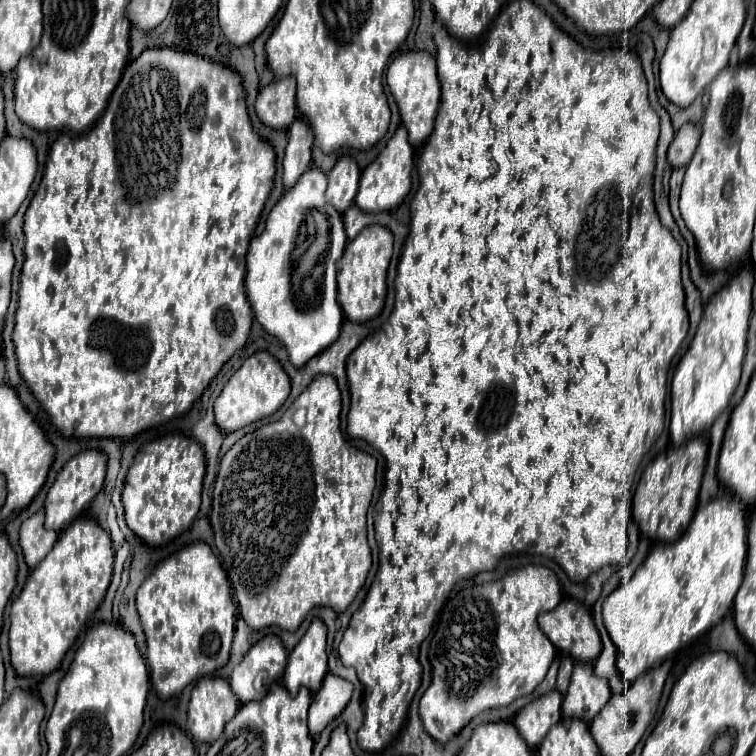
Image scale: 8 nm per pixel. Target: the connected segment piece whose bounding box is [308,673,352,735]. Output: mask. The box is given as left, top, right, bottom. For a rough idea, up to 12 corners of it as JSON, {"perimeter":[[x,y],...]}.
{"perimeter":[[328,673],[310,705],[318,735],[352,697],[352,683]]}

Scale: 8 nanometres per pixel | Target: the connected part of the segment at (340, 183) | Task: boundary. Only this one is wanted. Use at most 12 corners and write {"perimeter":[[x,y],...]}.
{"perimeter":[[340,157],[328,173],[326,201],[344,213],[358,191],[360,167]]}

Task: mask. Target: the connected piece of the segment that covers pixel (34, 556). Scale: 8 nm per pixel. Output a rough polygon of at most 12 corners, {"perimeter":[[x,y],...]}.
{"perimeter":[[44,511],[20,527],[30,569],[46,557],[58,533],[44,529]]}

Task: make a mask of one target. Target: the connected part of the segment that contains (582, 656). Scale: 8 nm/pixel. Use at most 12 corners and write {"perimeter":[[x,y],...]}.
{"perimeter":[[576,601],[540,613],[538,625],[556,649],[594,661],[602,643]]}

